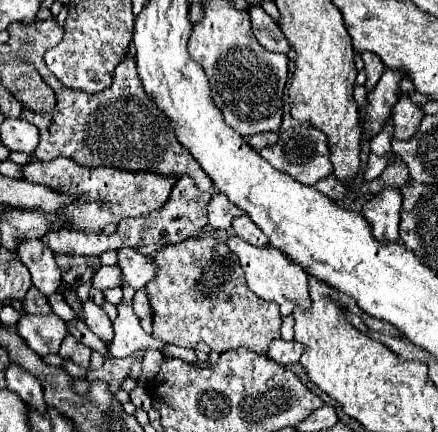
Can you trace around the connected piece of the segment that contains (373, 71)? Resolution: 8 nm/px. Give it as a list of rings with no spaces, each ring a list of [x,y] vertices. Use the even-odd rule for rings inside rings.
[[[363,52],[361,58],[363,58],[363,62],[365,62],[365,72],[367,72],[367,84],[365,84],[365,88],[371,90],[371,88],[377,84],[377,80],[381,78],[385,66],[381,64],[379,56],[375,56],[373,52]]]

